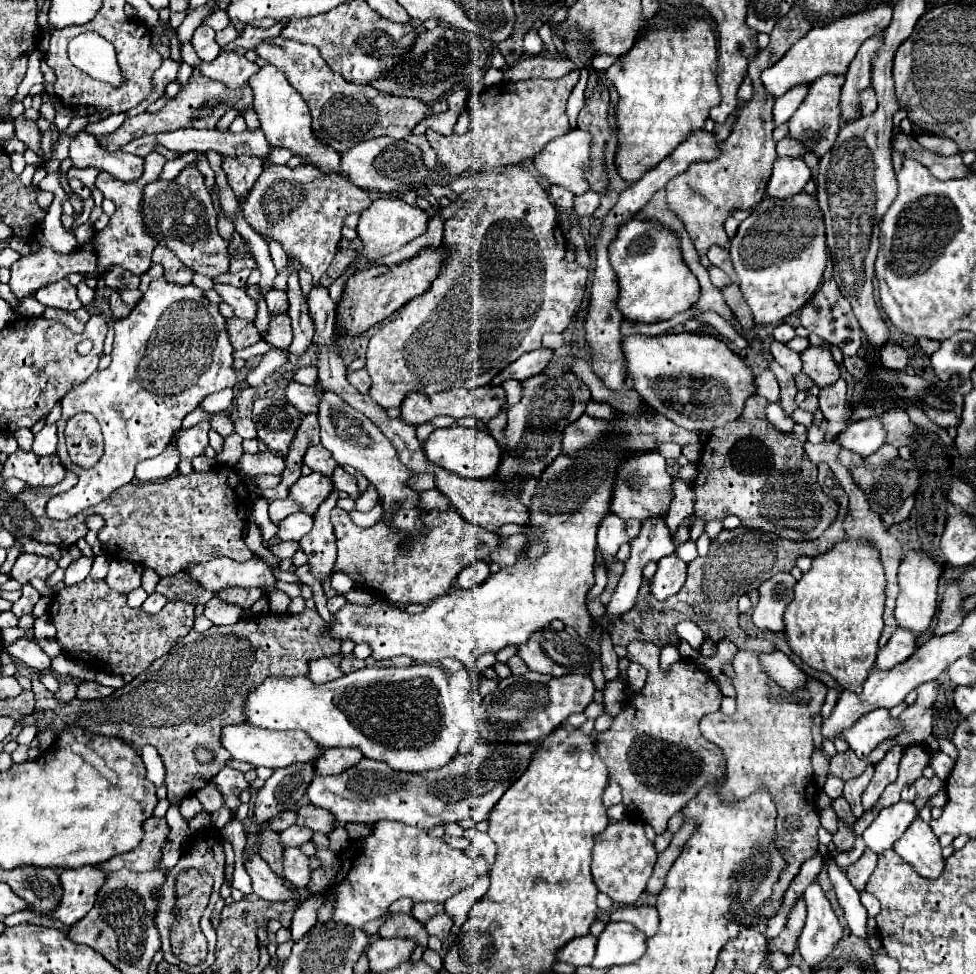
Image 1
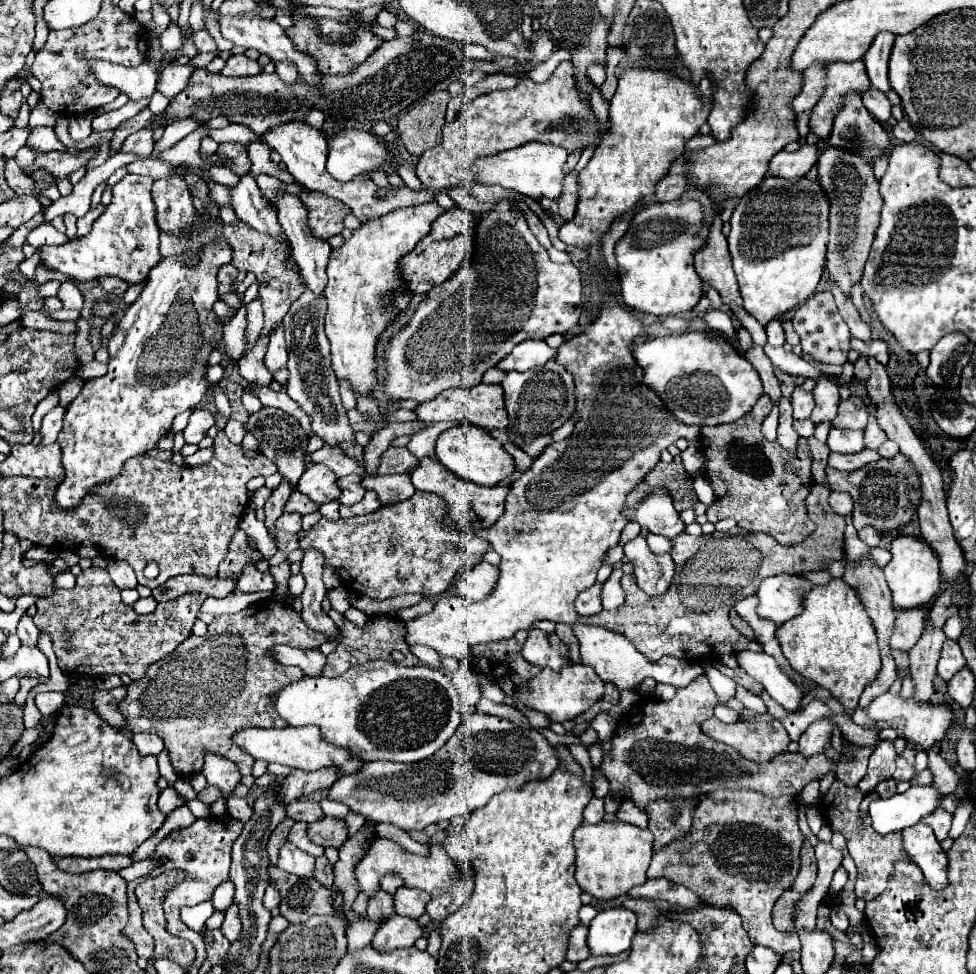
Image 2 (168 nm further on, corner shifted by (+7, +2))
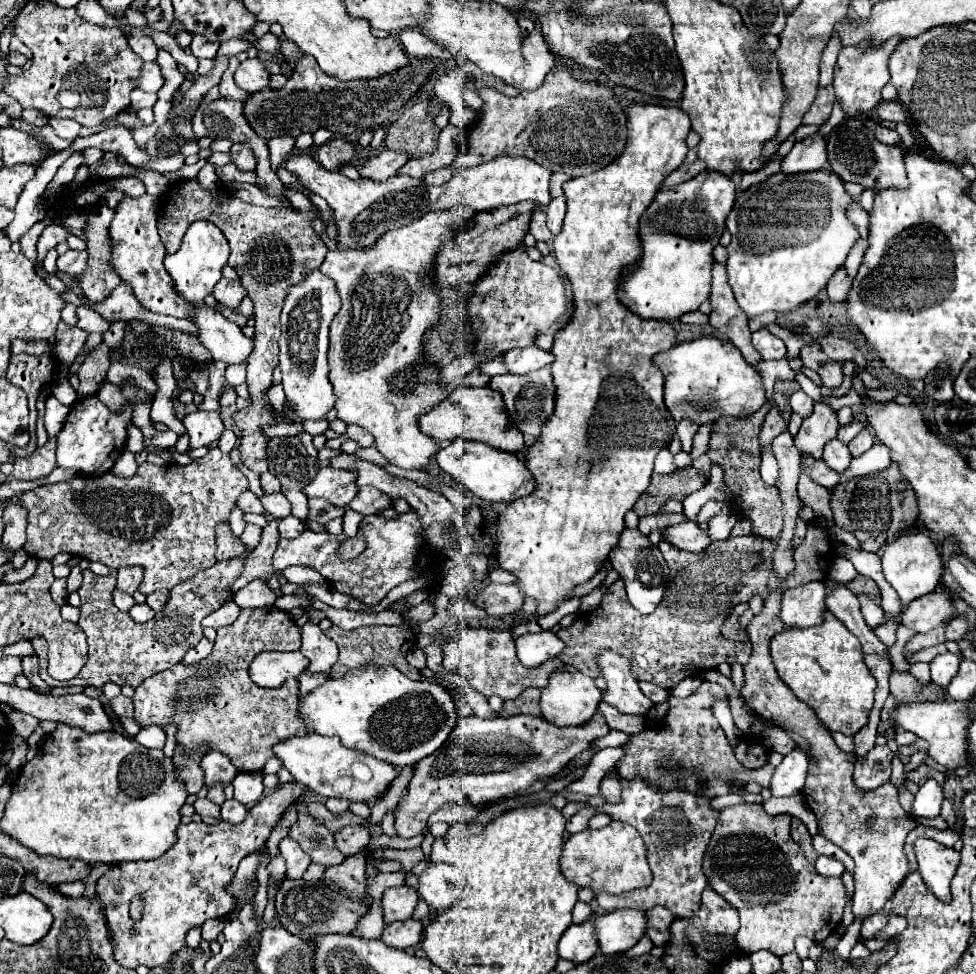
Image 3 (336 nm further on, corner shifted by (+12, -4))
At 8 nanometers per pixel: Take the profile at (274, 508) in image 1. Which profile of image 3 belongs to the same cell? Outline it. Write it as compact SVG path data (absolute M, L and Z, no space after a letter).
M310 498L310 514L308 514L308 522L318 522L318 524L326 524L332 518L344 516L344 508L336 508L336 506L326 506L326 502L322 498Z

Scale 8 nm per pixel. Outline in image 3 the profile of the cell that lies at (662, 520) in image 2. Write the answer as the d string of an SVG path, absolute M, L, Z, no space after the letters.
M690 520L668 528L662 538L672 542L680 550L688 550L688 552L696 552L696 554L704 552L712 544L708 532Z

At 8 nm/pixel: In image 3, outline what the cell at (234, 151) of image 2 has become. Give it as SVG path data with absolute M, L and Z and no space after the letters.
M240 142L232 146L230 156L240 170L254 170L256 168L256 156L248 150L248 146L240 146Z

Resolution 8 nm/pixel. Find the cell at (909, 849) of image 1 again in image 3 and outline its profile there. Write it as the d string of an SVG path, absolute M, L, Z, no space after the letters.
M918 838L914 844L914 852L918 858L918 872L922 874L926 886L938 900L950 902L950 882L960 864L960 852L928 838Z

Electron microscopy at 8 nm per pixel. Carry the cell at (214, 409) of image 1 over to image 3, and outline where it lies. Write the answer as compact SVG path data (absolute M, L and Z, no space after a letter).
M166 430L166 432L158 432L156 436L152 438L144 438L144 448L150 448L150 446L160 446L160 448L170 448L174 446L178 440L178 436L172 432L172 430Z

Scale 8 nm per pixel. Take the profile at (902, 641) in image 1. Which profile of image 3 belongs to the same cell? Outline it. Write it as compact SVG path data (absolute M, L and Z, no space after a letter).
M932 592L924 598L916 598L916 602L908 604L902 614L902 624L912 628L914 632L928 632L956 618L956 610L952 610L952 602L948 602L948 594Z

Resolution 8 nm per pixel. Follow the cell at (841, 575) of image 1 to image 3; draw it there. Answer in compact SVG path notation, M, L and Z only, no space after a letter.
M832 612L824 614L824 622L812 628L786 628L770 640L774 668L794 696L806 702L818 720L830 732L854 736L866 722L874 706L876 680L862 658L860 640Z

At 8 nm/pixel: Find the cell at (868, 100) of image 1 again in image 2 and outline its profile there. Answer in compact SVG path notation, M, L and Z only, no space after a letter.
M869 88L863 96L863 104L879 122L887 122L891 118L891 104L883 92Z

